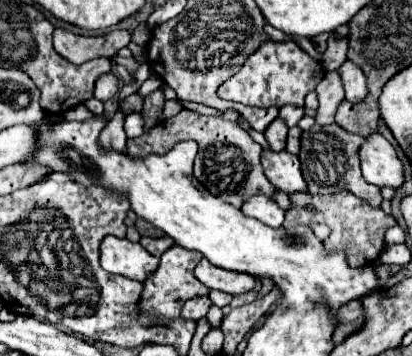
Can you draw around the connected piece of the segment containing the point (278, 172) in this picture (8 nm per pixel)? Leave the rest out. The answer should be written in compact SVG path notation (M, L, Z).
M263 151L261 155L265 177L271 181L271 185L287 195L291 193L307 193L305 179L301 175L299 157L291 155L287 151L275 153L275 151Z

